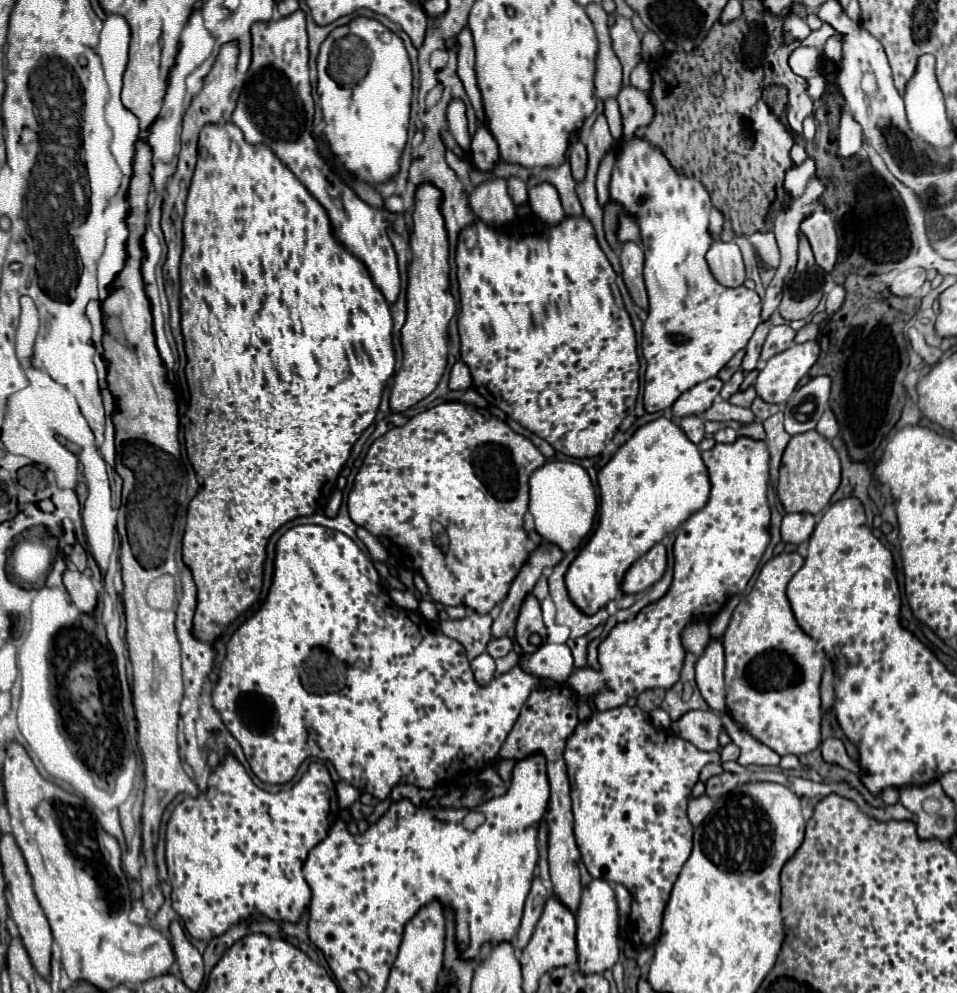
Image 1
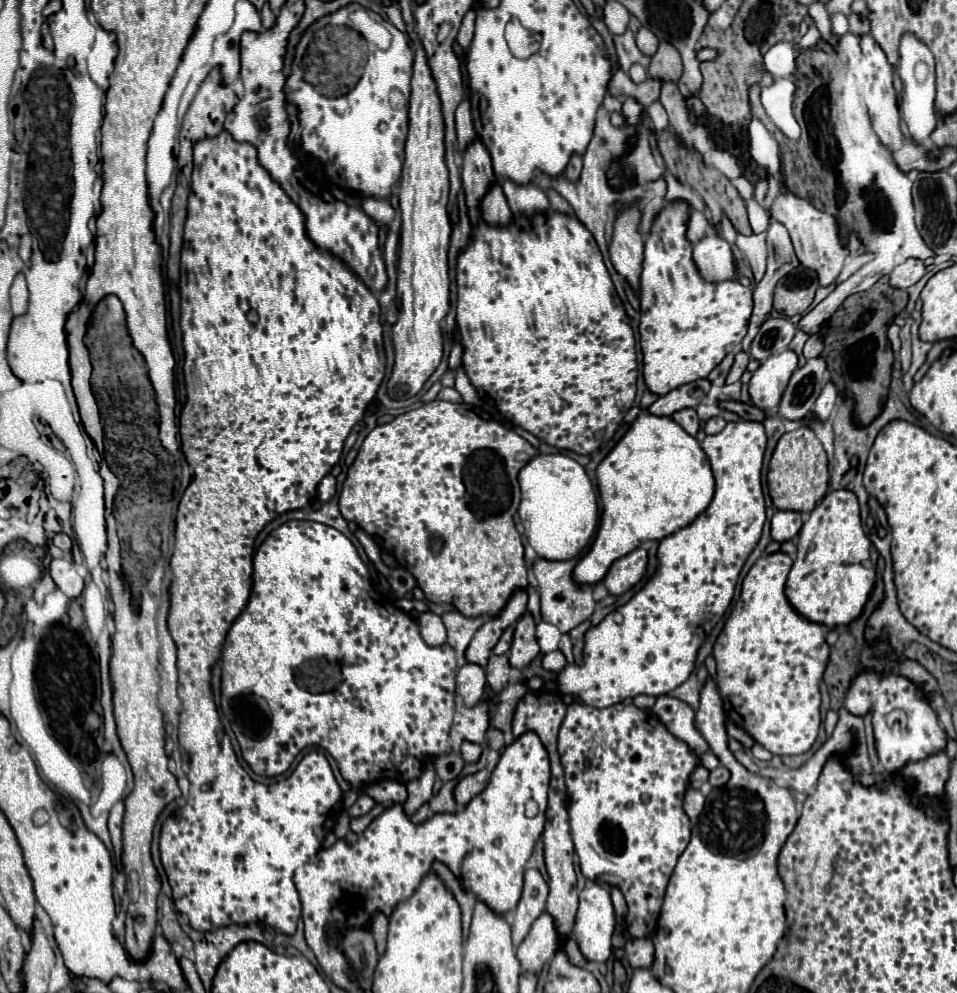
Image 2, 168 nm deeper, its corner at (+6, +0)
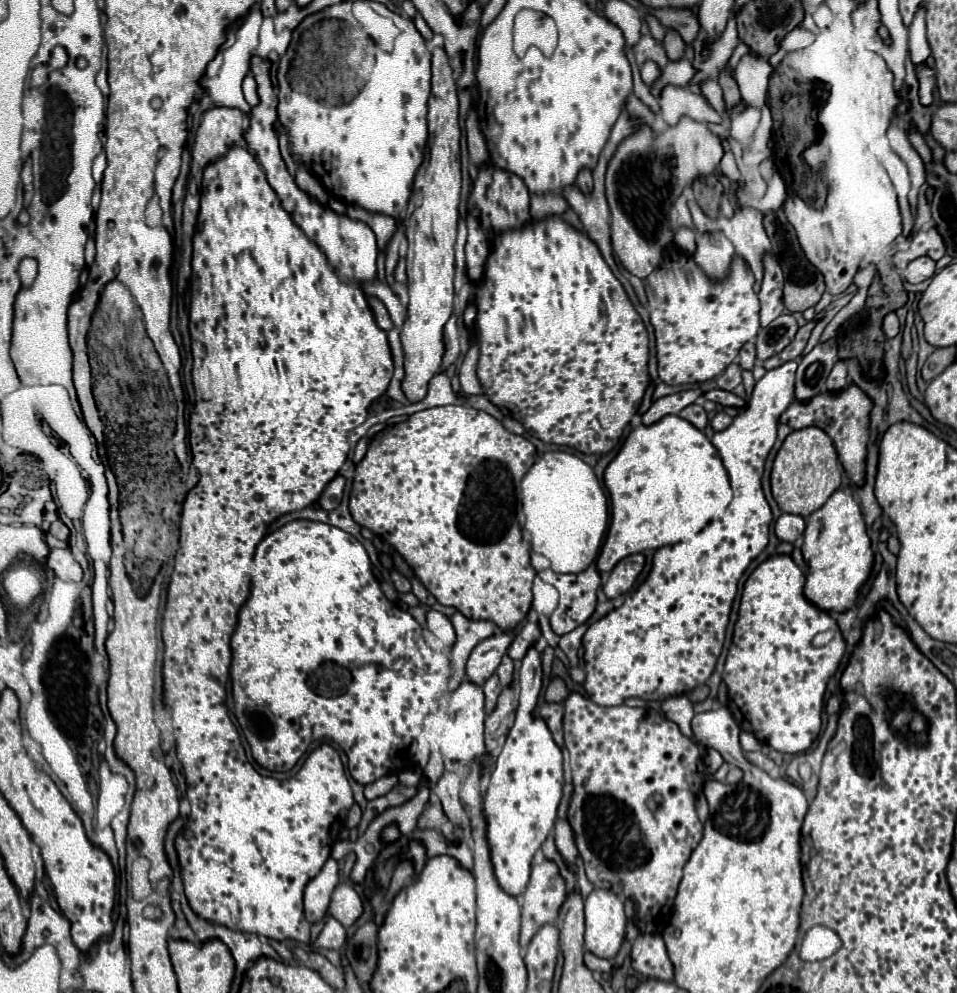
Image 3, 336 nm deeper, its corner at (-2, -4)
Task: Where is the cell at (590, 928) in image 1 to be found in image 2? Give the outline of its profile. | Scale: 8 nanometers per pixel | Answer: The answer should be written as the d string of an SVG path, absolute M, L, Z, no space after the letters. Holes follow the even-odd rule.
M589 883L579 895L579 911L571 931L587 961L605 963L609 959L613 929L615 913L609 891L599 883Z

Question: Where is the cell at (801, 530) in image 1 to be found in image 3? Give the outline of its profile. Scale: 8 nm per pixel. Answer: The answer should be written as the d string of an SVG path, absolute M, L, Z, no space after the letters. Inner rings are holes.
M783 513L777 521L775 521L775 535L781 541L789 541L795 543L805 531L805 519L799 515L791 515L791 513Z

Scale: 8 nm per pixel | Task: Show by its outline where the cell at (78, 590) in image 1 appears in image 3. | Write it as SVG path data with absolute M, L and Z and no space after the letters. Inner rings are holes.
M51 549L47 555L47 567L65 581L81 581L83 571L69 549Z

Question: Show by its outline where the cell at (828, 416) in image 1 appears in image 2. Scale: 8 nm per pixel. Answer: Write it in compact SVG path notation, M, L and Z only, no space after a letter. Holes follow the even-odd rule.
M827 383L823 393L819 395L815 407L813 407L813 415L815 415L817 421L823 423L823 421L829 419L829 415L833 411L833 405L835 405L835 399L837 399L837 389L835 389L833 383Z

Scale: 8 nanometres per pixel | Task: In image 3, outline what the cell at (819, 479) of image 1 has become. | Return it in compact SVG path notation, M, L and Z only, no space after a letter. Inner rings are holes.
M805 427L791 431L775 455L771 469L771 493L781 511L801 517L819 509L841 485L841 471L833 441L819 427Z

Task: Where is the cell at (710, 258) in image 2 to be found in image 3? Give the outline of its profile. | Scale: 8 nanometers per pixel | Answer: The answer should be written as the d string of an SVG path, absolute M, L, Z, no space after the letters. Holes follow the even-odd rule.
M715 231L715 233L699 233L697 249L693 253L693 261L711 277L721 279L727 275L727 269L735 257L735 249L731 241Z

